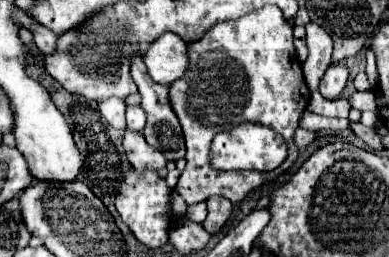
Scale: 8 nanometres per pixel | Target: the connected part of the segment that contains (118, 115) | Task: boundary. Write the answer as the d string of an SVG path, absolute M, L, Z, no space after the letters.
M110 97L106 101L100 103L100 113L102 117L114 127L114 129L126 129L126 117L124 117L124 111L126 111L126 103L118 97Z

